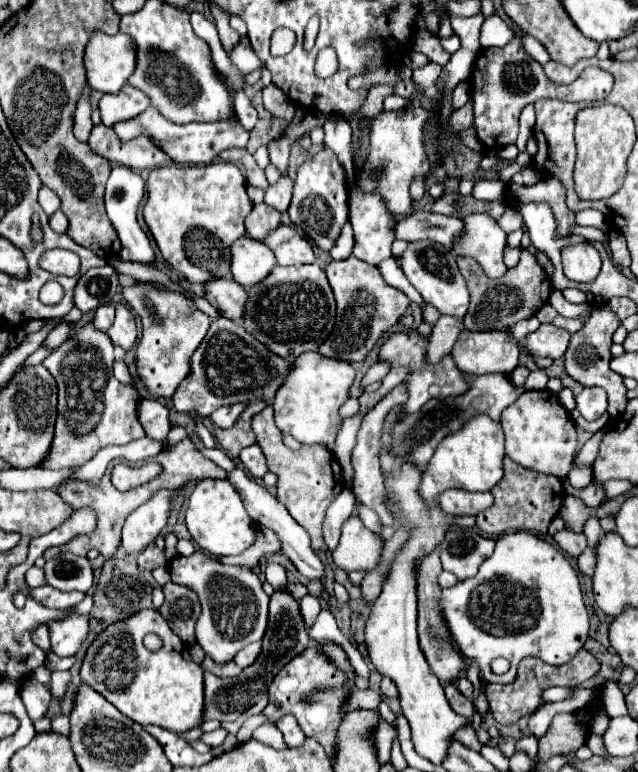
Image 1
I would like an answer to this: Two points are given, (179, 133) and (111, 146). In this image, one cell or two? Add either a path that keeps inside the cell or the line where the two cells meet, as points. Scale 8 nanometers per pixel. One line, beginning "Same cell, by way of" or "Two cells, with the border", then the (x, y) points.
Two cells, with the border (113, 127), (117, 137), (124, 142), (129, 142), (132, 138), (136, 138), (139, 135), (148, 136), (153, 143), (156, 143), (171, 158), (172, 162)

